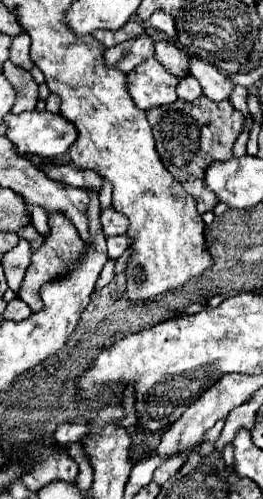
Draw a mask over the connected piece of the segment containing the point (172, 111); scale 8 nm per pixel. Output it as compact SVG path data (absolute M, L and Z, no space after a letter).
M200 95L196 101L178 99L170 105L150 107L146 111L146 117L152 125L156 151L164 167L182 183L186 193L196 199L200 213L212 211L218 199L204 187L204 171L212 161L226 161L234 157L232 145L242 131L244 115L234 109L228 99L216 103L206 95Z

